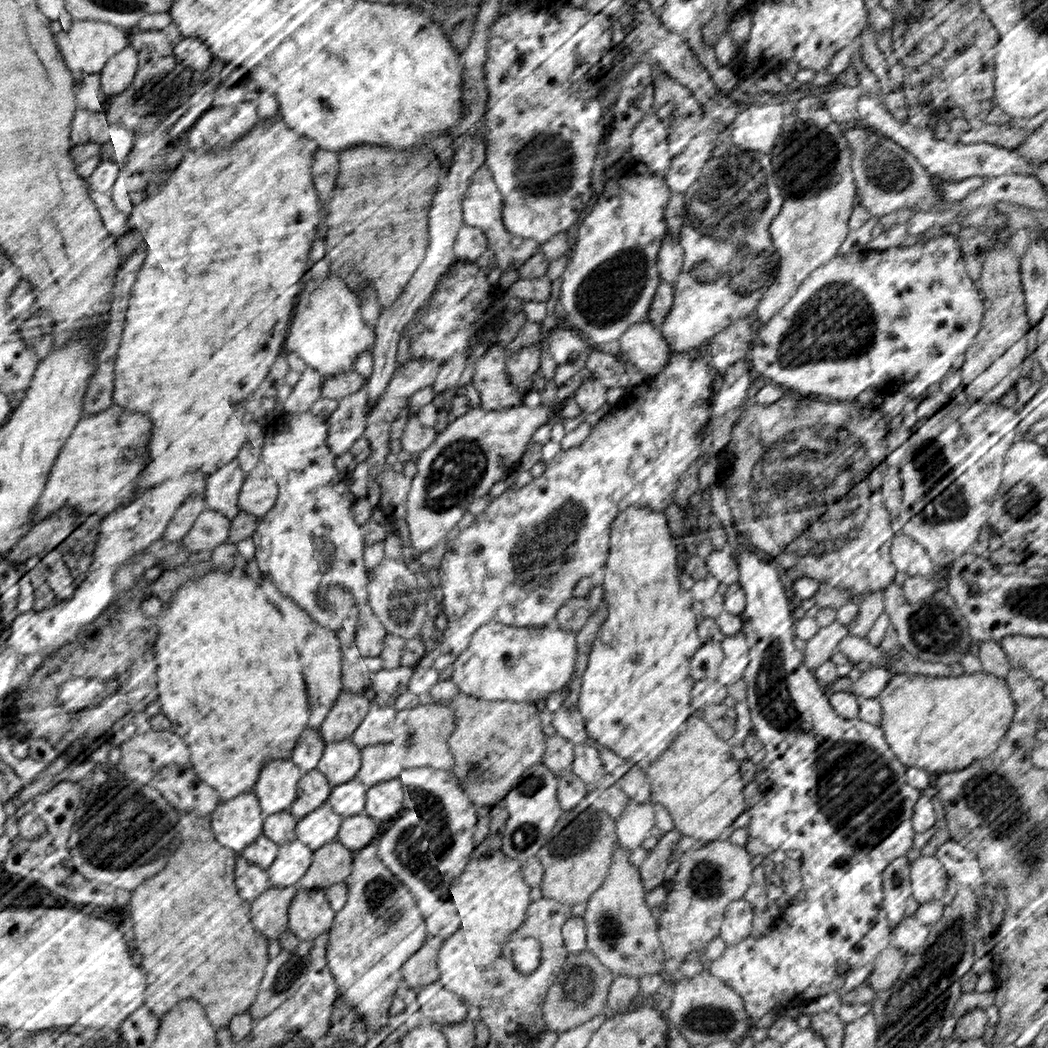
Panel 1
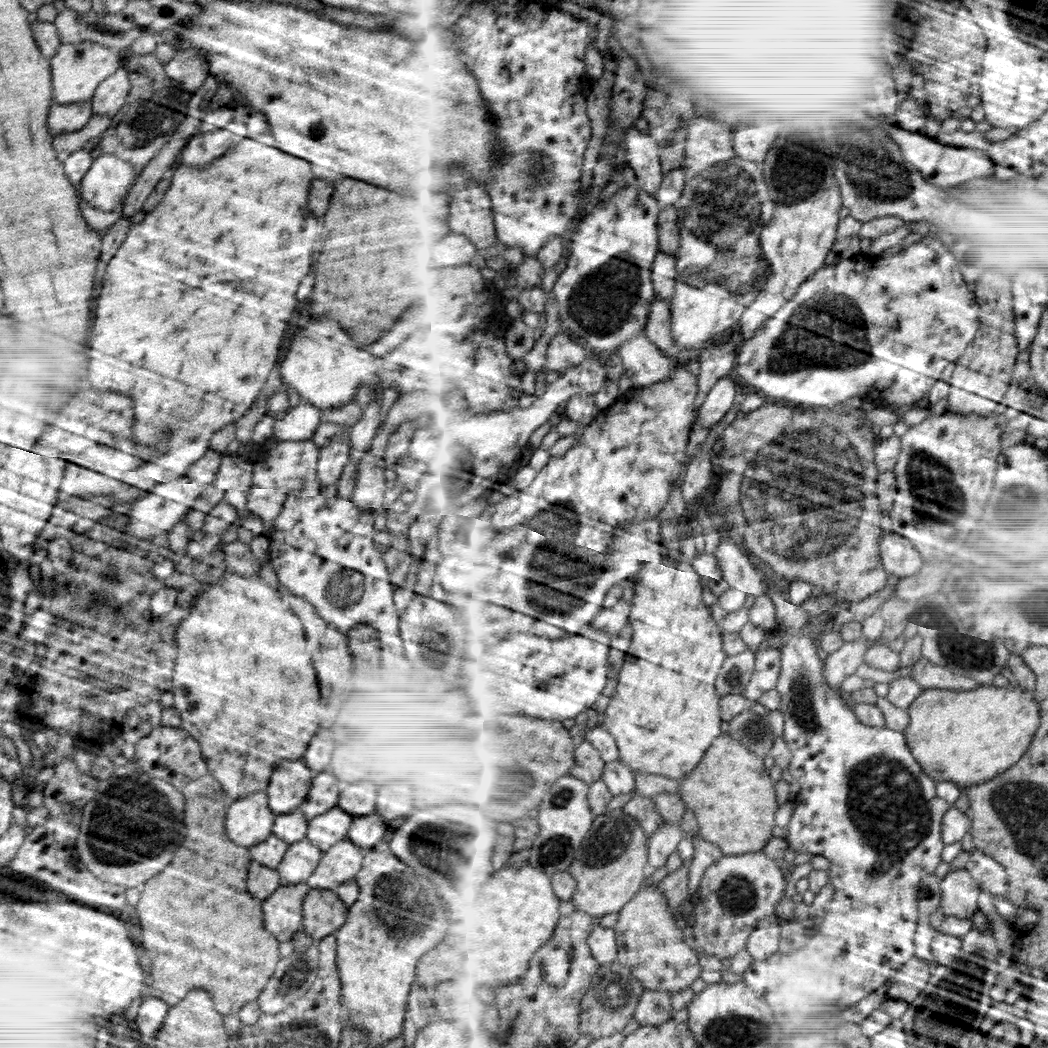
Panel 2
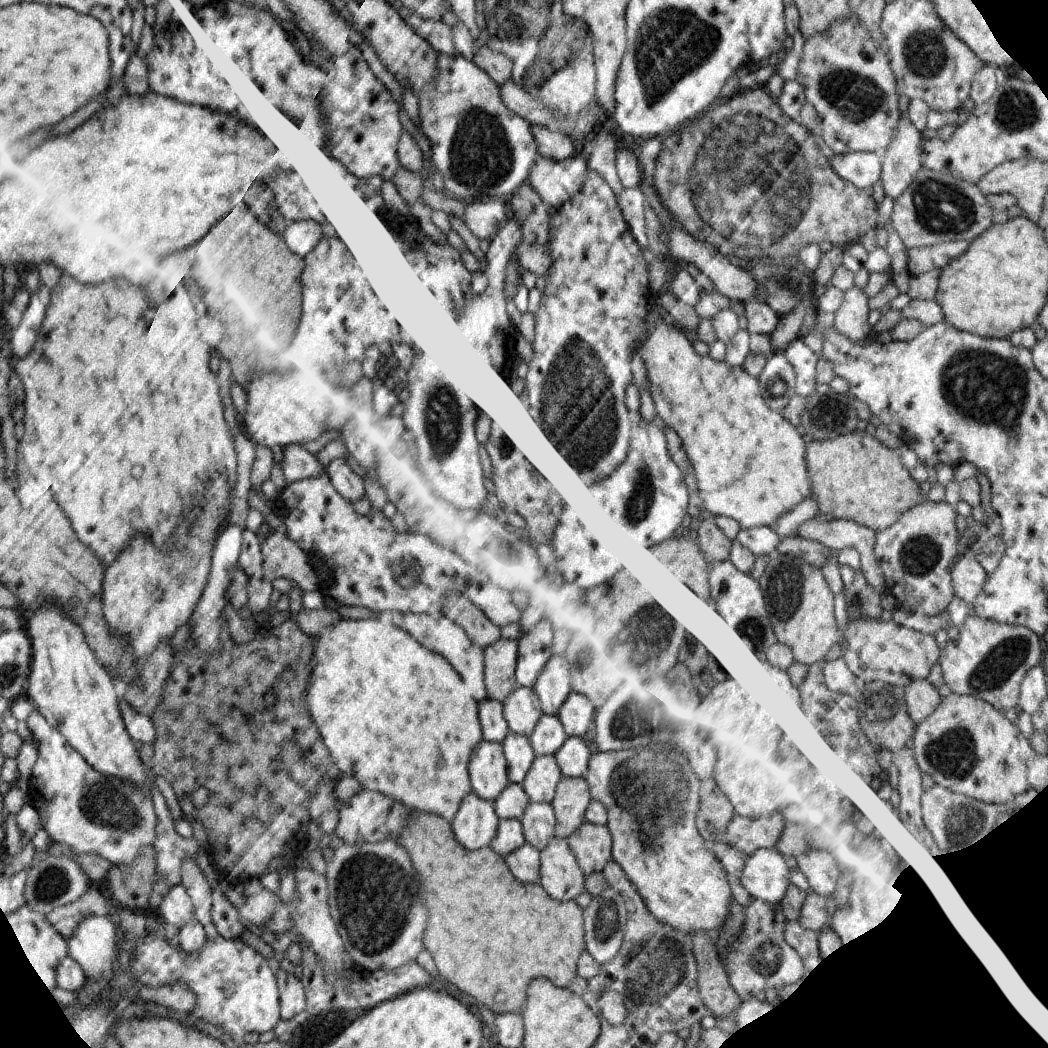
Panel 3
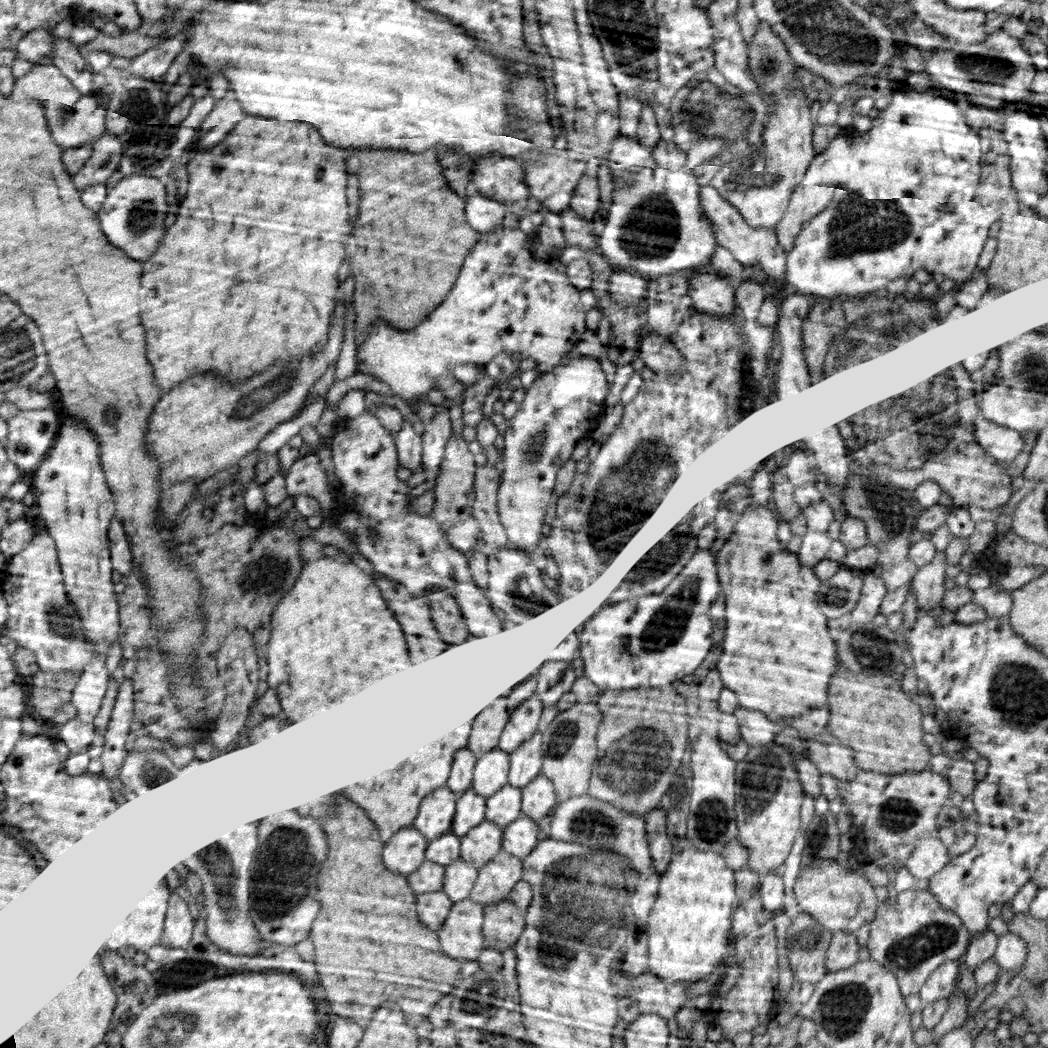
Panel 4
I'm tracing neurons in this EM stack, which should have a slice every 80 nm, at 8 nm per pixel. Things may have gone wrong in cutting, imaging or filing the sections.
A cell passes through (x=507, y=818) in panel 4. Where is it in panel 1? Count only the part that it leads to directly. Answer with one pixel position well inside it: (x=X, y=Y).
(x=348, y=799)

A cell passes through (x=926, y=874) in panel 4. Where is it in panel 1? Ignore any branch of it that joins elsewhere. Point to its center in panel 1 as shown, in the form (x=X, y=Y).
(x=739, y=923)

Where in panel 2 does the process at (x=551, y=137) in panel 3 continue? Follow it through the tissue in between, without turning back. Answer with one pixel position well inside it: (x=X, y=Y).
(x=658, y=330)

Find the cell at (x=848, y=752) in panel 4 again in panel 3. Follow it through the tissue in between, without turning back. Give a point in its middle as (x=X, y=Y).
(x=836, y=534)

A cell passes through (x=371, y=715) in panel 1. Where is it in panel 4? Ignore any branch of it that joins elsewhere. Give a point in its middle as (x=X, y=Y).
(x=525, y=721)

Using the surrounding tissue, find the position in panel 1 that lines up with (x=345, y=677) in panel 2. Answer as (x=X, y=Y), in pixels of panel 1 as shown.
(x=335, y=681)

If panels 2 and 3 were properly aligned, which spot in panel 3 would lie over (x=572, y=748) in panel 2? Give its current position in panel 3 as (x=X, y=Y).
(x=696, y=545)

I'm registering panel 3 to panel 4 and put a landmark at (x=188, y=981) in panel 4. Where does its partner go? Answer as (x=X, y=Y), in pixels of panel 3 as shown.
(x=323, y=1038)

